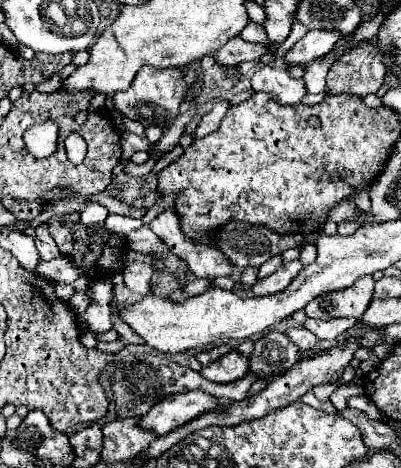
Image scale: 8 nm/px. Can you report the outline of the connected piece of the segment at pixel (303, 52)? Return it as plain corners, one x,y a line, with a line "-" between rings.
308,30
308,34
294,44
294,48
284,56
286,64
304,64
314,58
328,54
342,34
336,30

